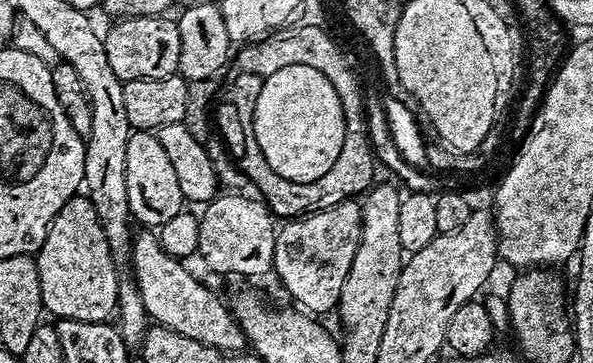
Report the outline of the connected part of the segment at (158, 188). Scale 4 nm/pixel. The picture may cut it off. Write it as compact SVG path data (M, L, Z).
M137 131L126 143L125 155L125 191L129 216L134 222L153 231L160 230L175 215L183 211L183 198L179 191L179 183L175 179L175 171L166 151L160 142L149 131Z

